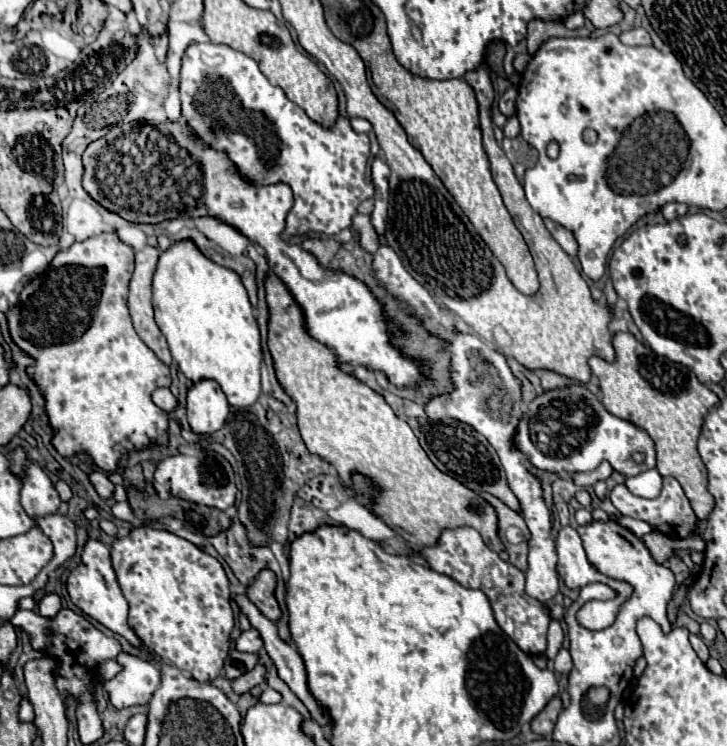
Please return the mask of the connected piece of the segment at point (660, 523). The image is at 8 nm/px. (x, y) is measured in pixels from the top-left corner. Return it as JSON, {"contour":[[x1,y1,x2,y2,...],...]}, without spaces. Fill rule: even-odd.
{"contour":[[670,476,664,478,662,492,660,492,660,496,654,498,654,500,638,498,638,496,634,496,626,486,616,486,616,488,610,492,610,500,612,500,612,504,618,508,620,514,632,516,632,518,636,518,636,520,644,520,644,522,648,522,654,530,658,530,658,532,662,532,662,534,666,534,666,536,676,536,674,530,696,530,698,518,696,518,690,502,688,502,688,498,686,498,686,494,684,494,684,490,682,490,682,486,678,484,676,478,670,478]]}

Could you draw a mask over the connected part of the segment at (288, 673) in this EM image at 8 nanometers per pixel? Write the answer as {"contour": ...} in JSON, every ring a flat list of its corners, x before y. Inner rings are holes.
{"contour":[[236,594,234,596,234,602,238,604,238,608,240,608,240,612,242,614,246,614,246,618,250,620,250,624,252,624,252,628,256,628,258,632,260,632,260,638,262,638,262,642,264,642,264,648,266,648,266,652,268,652,268,656,272,658,272,662,276,664,276,668,278,668,278,674,280,674,280,678,290,686,290,690,304,702,304,706,310,710,310,714,312,714,312,718,324,728,324,730,328,730,330,726,332,726,332,722,330,722,330,718,324,714,324,710,318,706,318,702,312,698,312,694,310,694,310,690,308,690,308,682,306,682,306,670,304,670,304,662,302,662,302,658,300,658,300,654,298,654,298,650,294,648,294,646,290,646,290,644,286,644,280,636,278,636,278,630,276,630,276,624,274,622,270,622,248,598,246,598,246,594]]}

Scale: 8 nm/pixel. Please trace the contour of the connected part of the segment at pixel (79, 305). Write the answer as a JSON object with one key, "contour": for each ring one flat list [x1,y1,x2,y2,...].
{"contour":[[114,232,74,242,68,250,60,250,50,266,30,280,16,306,16,318,8,318,8,330,14,344,34,358,34,366,26,374,44,394,44,410,48,424,56,430,52,446,64,458,86,452,92,462,114,472,120,458,132,450,168,444,168,414,152,402,152,392,160,386,170,386,170,370,136,334,126,298,128,282,134,270,134,250,118,240]]}

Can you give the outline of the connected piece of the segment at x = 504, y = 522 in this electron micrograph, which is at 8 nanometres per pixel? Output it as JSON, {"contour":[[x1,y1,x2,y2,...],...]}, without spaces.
{"contour":[[480,494,480,496,482,496,486,502,490,502,490,506,494,506,494,510,496,510,496,514,498,514,498,532,500,532,500,534,504,534,508,526,518,526,518,528,524,530,526,538,530,538,530,532,528,532,528,528,526,528,526,522,524,522,524,518,522,518,518,512,510,510,504,502,500,502,498,498,494,498,492,494]]}

